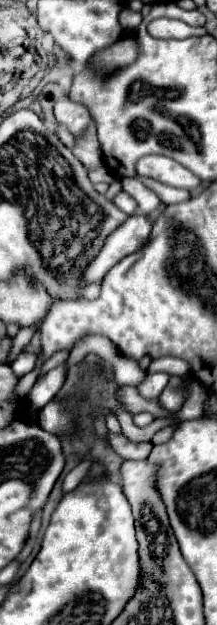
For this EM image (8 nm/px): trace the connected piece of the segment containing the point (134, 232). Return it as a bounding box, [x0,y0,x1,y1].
[84,214,152,284]

